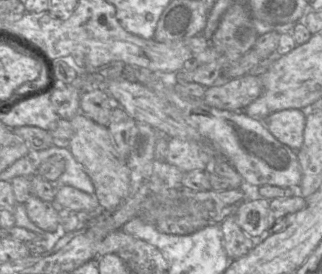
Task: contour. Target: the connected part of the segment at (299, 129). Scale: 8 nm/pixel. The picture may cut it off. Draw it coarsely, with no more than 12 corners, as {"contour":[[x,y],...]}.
{"contour":[[284,109],[264,121],[297,152],[304,141],[304,109]]}

